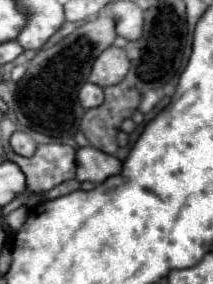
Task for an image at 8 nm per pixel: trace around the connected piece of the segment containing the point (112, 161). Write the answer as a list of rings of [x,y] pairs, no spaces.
[[[92,146],[80,148],[76,152],[76,180],[84,182],[104,182],[106,178],[120,174],[122,170],[122,162],[116,156],[110,156],[102,150],[96,150]]]

